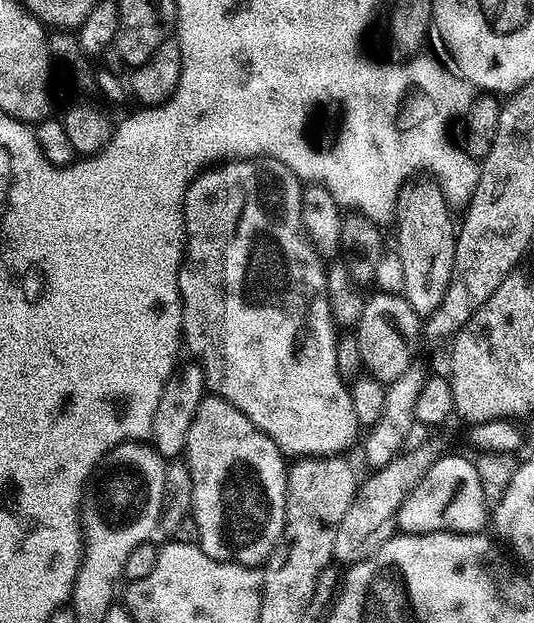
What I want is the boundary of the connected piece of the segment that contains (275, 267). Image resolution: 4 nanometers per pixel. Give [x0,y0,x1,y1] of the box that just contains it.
[178,156,360,458]

